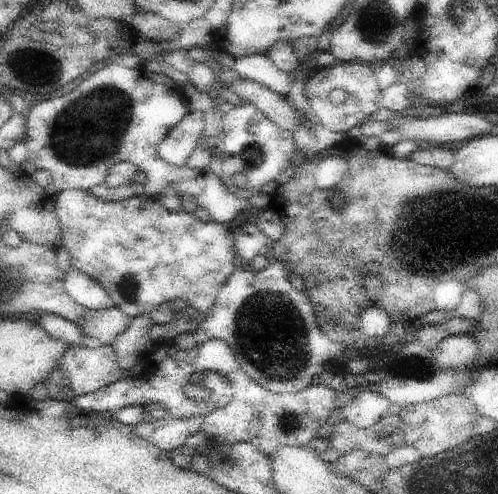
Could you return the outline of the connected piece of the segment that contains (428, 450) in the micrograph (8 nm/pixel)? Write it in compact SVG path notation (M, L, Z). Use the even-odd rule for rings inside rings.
M463 392L440 400L406 405L400 414L405 426L405 444L412 445L422 457L431 457L466 444L472 438L474 424L480 417L470 393Z

